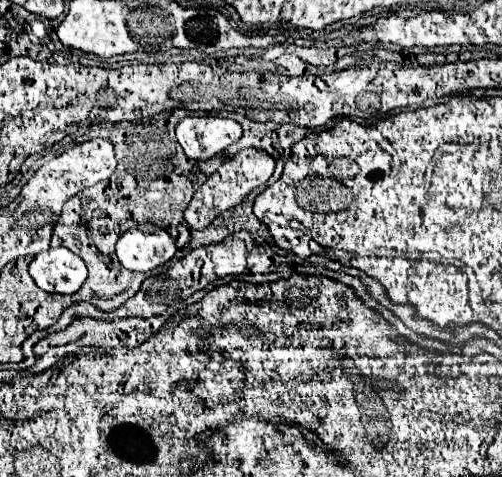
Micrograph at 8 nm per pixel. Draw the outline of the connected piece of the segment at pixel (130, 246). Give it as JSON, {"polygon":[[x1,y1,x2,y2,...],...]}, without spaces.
{"polygon":[[139,224,117,240,119,262,133,272,149,272,167,264,177,252,173,238,155,224]]}

